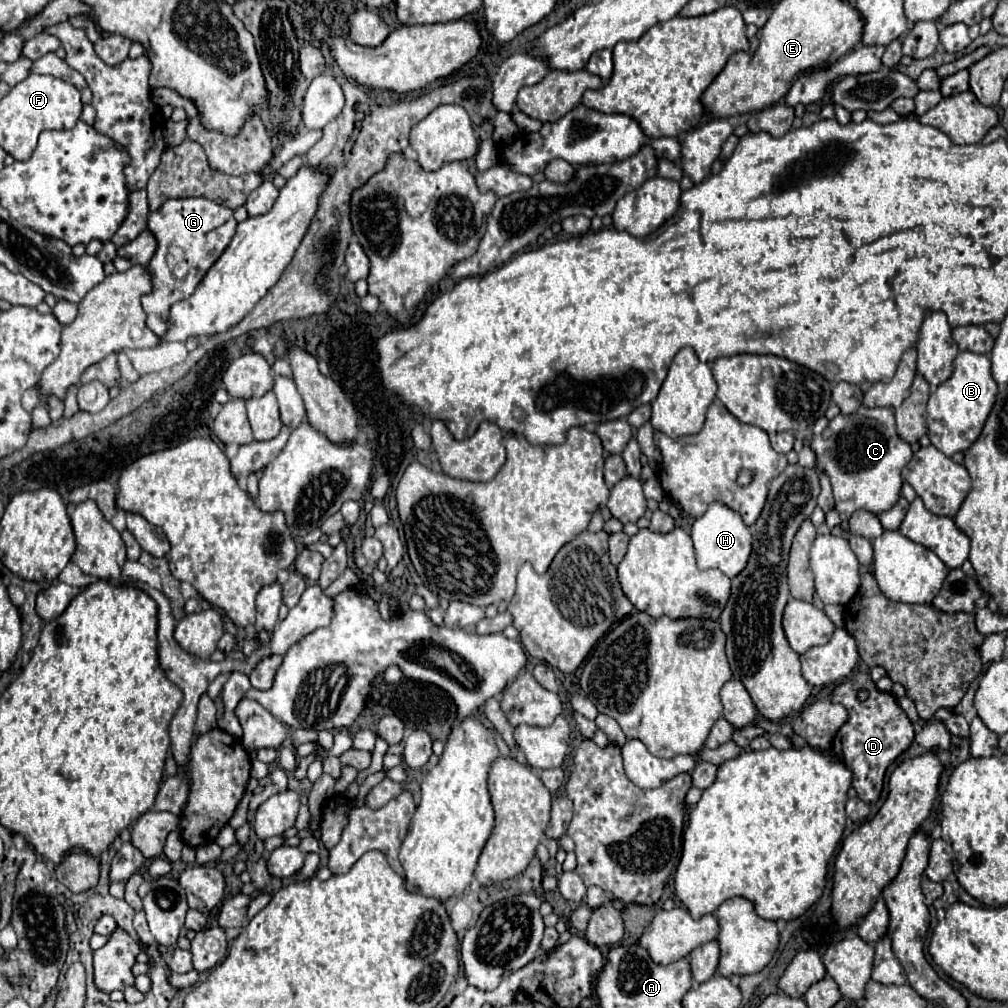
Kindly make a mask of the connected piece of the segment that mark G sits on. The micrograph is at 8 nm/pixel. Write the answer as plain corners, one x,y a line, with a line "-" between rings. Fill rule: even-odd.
205,197
167,199
161,205
161,209
149,213
147,229
157,239
157,251
147,265
147,271
153,281
153,291
143,295
141,303
147,313
147,327
153,333
157,333
159,337
167,333
167,329
171,327
169,321
171,305
193,295
193,291
203,281
211,265
219,259
219,253
223,253
223,249
231,243
231,237
235,235
235,227
237,221
233,219
233,211
-
173,245
183,251
183,259
175,265
169,265
167,249

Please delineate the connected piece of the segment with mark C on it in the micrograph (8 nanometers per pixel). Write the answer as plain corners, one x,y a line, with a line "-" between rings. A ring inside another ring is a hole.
861,406
858,412
853,413
853,415
837,415
833,421
829,422
829,427
827,427
821,435
815,435
815,437
809,441
809,447
813,449
813,453
815,453
815,457
817,457
817,471
819,471
819,473
825,473
825,475
829,477
831,485
833,485
835,509
837,509
837,513
841,515
841,519
849,519
849,517
851,517
851,513
853,513
853,511
857,511
857,509
865,509
865,511
875,513
875,515
879,515
879,513
883,513
883,511
891,509
891,507
895,505
895,501
899,499
899,495
901,495
901,483
903,483
903,479
901,479
901,469
903,469
903,467
911,461
911,457
913,457
909,443
905,443
903,439
899,439
899,435
896,433
894,413
888,408
866,408

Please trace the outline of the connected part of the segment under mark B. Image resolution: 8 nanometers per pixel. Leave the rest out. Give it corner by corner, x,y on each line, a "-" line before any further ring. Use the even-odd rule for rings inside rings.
963,351
957,355
953,367
953,375
937,387
927,403
929,439
947,457
965,451
975,443
997,395
997,383
991,377
991,363
985,355

